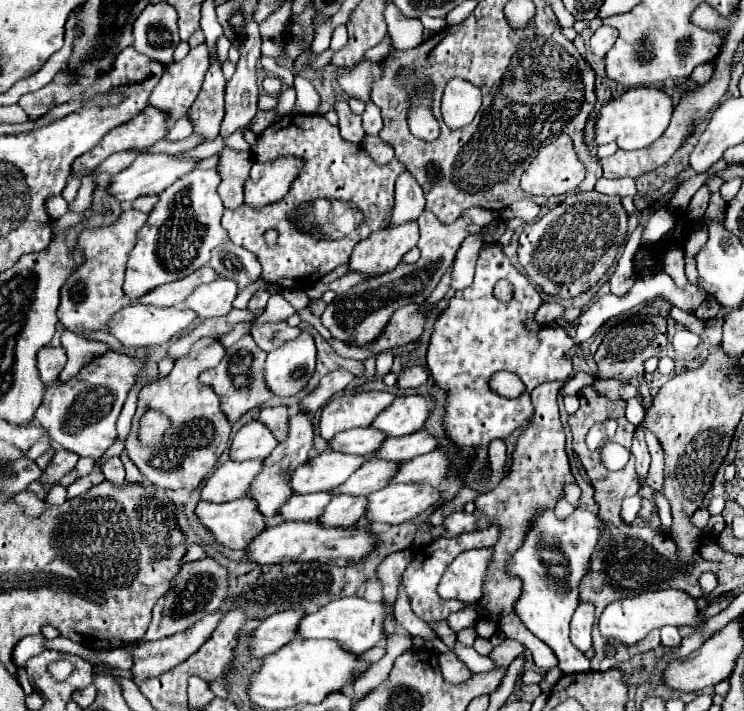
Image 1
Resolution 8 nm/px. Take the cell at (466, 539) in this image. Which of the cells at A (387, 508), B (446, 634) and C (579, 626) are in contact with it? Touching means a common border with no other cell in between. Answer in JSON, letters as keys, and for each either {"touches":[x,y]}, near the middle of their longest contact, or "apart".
{"A":"apart","B":{"touches":[437,621]},"C":"apart"}

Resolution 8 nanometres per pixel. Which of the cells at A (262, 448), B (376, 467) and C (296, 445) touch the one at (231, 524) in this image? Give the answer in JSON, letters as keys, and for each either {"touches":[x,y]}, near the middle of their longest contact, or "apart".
{"A":"apart","B":"apart","C":{"touches":[256,507]}}

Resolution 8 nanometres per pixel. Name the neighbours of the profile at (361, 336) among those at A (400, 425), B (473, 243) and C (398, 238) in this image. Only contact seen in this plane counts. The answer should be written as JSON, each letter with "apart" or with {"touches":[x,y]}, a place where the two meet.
{"A":"apart","B":{"touches":[457,250]},"C":{"touches":[385,272]}}

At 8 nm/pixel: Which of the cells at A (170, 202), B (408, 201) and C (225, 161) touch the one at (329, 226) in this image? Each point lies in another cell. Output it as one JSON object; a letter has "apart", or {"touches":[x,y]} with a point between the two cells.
{"A":{"touches":[223,226]},"B":{"touches":[393,196]},"C":{"touches":[233,209]}}

